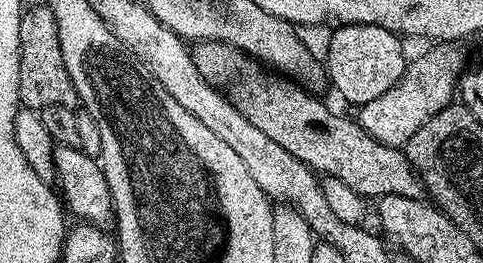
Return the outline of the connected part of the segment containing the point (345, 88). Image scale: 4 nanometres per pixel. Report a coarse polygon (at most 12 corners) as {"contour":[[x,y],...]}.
{"contour":[[374,24],[337,26],[326,78],[356,108],[390,90],[406,57]]}

